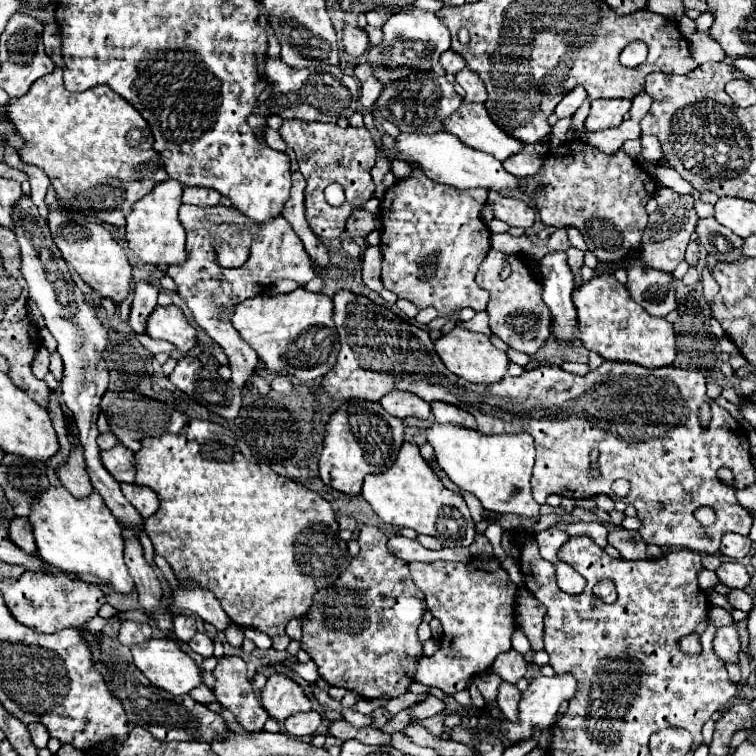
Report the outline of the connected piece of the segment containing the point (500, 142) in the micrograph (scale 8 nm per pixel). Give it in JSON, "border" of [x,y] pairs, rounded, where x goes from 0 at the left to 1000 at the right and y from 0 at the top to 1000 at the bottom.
{"border":[[[611,136],[587,160],[587,173],[603,179],[614,192],[635,197],[661,213],[693,194],[690,187],[677,184],[659,165],[653,165],[638,136]]]}

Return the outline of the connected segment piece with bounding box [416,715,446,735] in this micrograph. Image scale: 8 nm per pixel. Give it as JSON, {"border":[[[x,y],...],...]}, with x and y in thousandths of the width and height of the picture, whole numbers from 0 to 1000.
{"border":[[[577,946],[577,948],[561,951],[561,954],[550,954],[550,956],[561,959],[563,964],[569,964],[574,972],[585,972],[587,970],[587,951],[590,951],[590,946]]]}

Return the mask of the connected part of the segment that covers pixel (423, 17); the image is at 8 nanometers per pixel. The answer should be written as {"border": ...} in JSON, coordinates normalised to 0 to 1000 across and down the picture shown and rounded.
{"border":[[[545,9],[540,15],[519,20],[508,36],[508,57],[503,62],[489,62],[484,75],[495,86],[495,97],[505,110],[524,107],[534,99],[542,99],[545,94],[569,94],[571,86],[579,83],[582,73],[595,65],[595,44],[582,30],[582,25],[569,17],[558,15],[553,9]]]}

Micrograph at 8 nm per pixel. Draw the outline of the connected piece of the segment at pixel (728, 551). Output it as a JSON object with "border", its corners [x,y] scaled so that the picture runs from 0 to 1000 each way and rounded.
{"border":[[[960,705],[955,710],[955,721],[952,721],[952,731],[968,739],[984,739],[995,726],[995,716],[984,708],[974,708],[974,705]]]}

